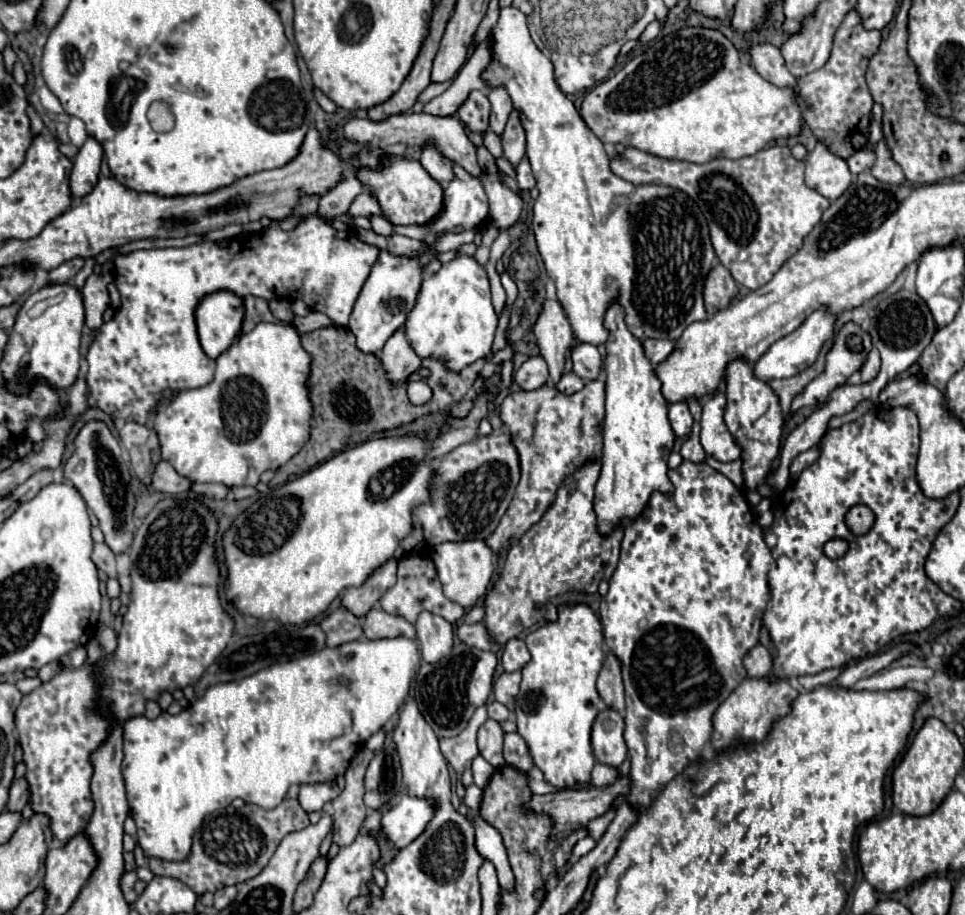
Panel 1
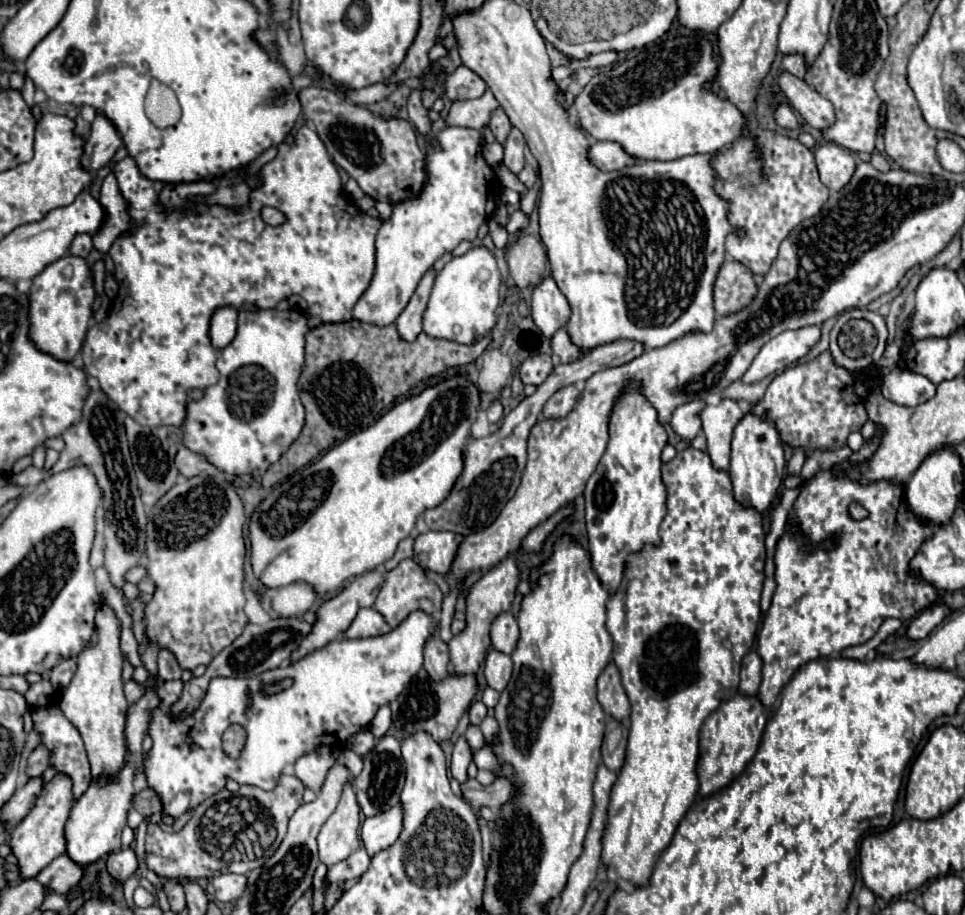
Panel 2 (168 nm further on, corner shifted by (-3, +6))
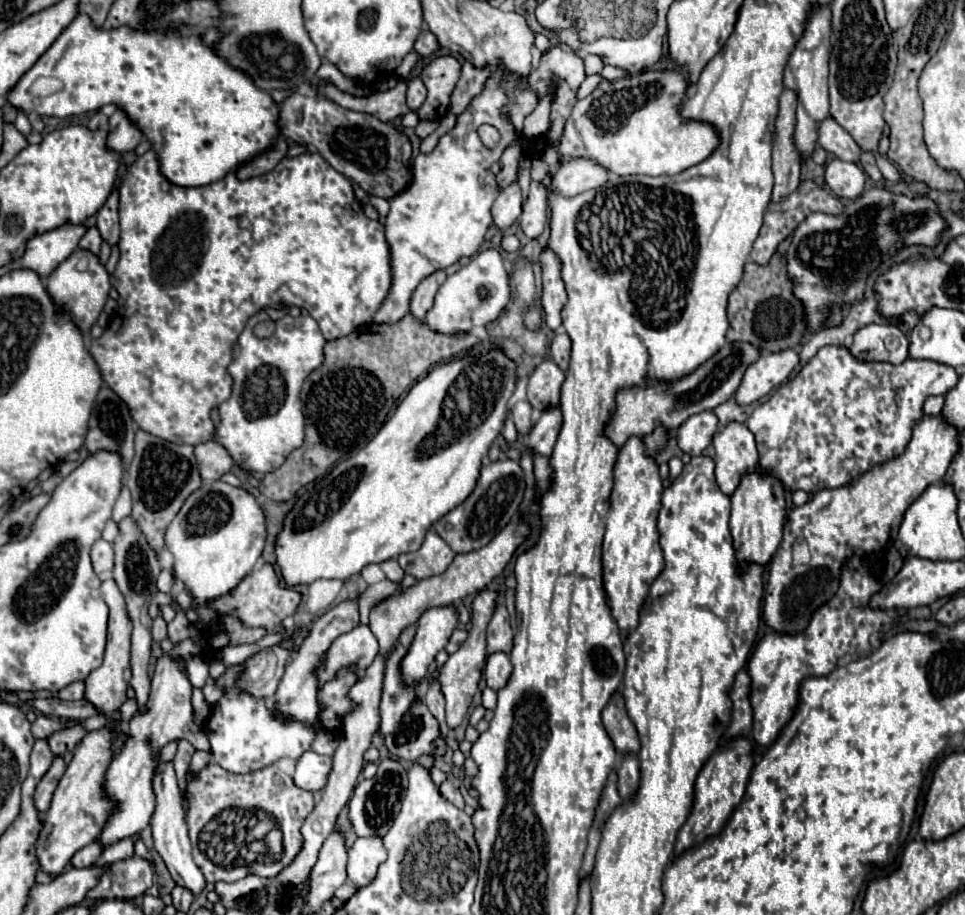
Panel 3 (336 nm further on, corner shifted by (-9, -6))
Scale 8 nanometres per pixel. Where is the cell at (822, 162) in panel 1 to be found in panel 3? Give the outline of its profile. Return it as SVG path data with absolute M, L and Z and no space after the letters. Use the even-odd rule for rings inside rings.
M832 159L826 165L826 185L840 199L856 199L866 183L866 175L862 167L850 161Z

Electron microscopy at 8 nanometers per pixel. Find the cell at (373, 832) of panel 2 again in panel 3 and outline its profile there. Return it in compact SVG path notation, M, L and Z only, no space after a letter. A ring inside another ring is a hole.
M362 837L348 849L348 879L352 885L364 887L376 877L378 865L386 861L382 837Z

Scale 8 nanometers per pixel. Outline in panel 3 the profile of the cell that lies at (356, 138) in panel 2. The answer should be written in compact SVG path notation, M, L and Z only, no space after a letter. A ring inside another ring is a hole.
M292 93L280 103L282 135L300 145L316 149L336 171L358 183L368 195L392 199L406 191L412 181L412 143L408 135L392 123L382 123L368 113L356 113L318 95Z

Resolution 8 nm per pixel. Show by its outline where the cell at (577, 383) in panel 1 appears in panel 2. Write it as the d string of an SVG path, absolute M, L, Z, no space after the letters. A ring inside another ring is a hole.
M574 385L558 389L546 401L546 405L542 407L542 417L544 419L562 419L562 417L566 417L574 409L576 399L578 399L578 389Z

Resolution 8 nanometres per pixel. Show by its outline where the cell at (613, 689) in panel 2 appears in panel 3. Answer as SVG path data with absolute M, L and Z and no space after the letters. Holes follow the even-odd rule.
M616 691L610 697L608 705L602 711L602 721L604 721L604 727L606 727L606 731L608 731L608 735L614 741L618 751L638 753L638 749L640 749L638 731L634 729L634 723L626 713L624 697L620 691Z

